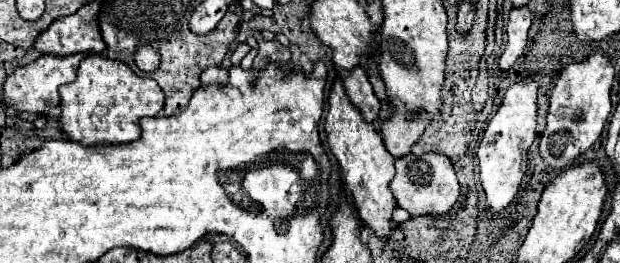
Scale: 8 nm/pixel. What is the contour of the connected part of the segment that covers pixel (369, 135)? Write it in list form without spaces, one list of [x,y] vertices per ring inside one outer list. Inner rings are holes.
[[[339,80],[335,82],[329,96],[325,132],[327,132],[329,148],[343,168],[345,186],[353,194],[353,202],[359,212],[359,218],[373,234],[377,234],[377,238],[383,238],[383,240],[389,238],[395,228],[395,224],[391,222],[391,216],[393,216],[393,210],[397,208],[397,200],[389,190],[389,182],[395,176],[395,158],[385,150],[383,138],[375,132],[375,128],[357,114],[357,108],[351,106],[343,90],[343,84]]]

